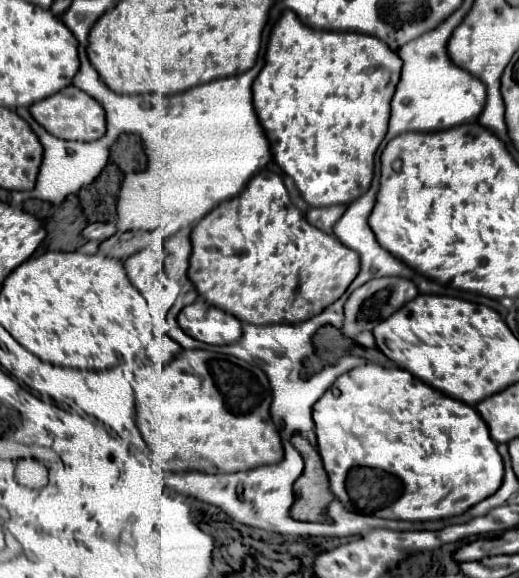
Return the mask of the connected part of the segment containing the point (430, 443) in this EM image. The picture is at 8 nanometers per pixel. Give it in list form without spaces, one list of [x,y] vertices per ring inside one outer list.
[[[365,364],[357,366],[345,374],[341,374],[333,386],[323,394],[319,402],[313,406],[313,420],[315,420],[315,434],[317,434],[317,448],[323,458],[327,476],[329,476],[329,486],[333,496],[351,512],[359,514],[369,514],[377,518],[391,518],[391,520],[409,520],[409,522],[425,522],[425,520],[441,520],[441,518],[451,518],[457,514],[463,514],[477,502],[485,500],[497,488],[501,486],[503,480],[503,460],[497,452],[497,444],[489,436],[489,428],[485,426],[483,418],[477,414],[477,410],[457,398],[451,398],[443,394],[441,390],[433,390],[429,384],[423,384],[417,376],[409,374],[407,370],[401,368],[383,368],[377,364]]]

